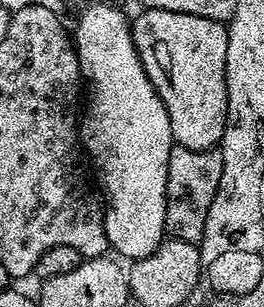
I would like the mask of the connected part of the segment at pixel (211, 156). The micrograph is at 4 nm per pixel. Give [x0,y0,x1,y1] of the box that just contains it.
[164,145,223,244]

